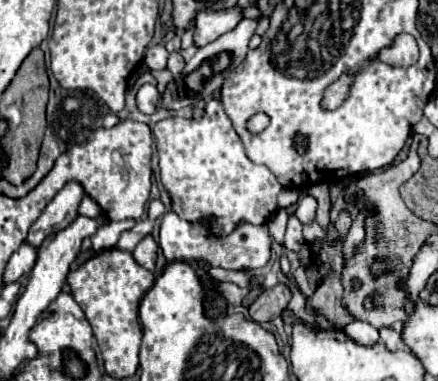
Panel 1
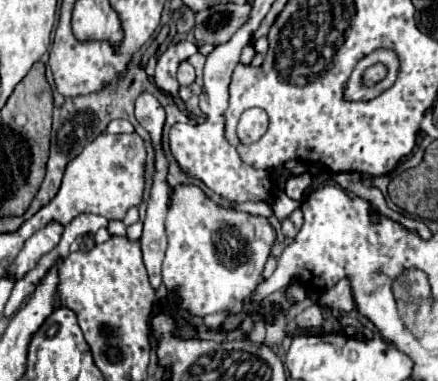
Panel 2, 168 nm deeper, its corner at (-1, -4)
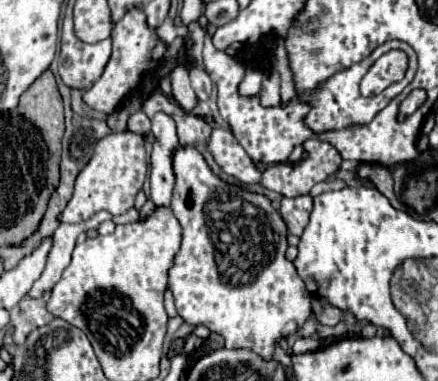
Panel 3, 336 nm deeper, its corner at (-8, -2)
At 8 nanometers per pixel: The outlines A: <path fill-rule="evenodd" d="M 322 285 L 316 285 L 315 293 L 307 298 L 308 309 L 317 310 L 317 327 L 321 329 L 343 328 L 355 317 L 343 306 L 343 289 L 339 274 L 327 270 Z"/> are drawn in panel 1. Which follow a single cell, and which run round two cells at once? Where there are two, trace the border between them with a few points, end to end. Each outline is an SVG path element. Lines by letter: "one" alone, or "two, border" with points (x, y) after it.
A: one

